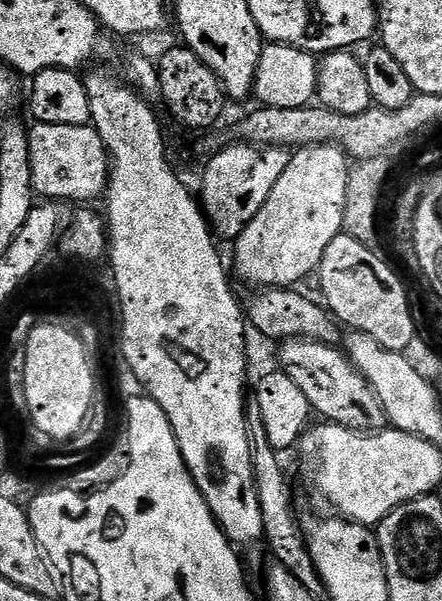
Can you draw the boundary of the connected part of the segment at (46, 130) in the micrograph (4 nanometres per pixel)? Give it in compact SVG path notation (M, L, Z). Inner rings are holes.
M35 122L30 127L27 139L29 164L33 172L31 186L40 199L87 204L90 198L104 197L111 177L111 155L107 153L105 140L101 140L94 126Z

